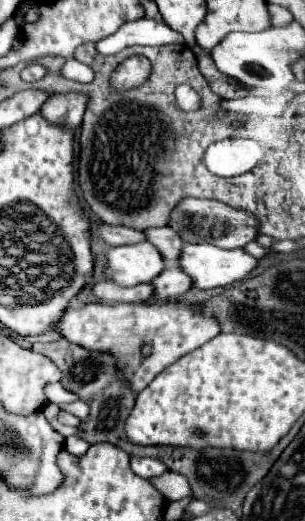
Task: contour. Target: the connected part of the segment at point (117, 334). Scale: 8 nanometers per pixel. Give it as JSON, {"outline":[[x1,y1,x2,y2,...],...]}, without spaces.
{"outline":[[184,302,162,304,86,304,82,308,68,308,62,320,54,324,56,332,84,348,108,350,118,360,120,374,128,380,132,390,142,392,158,372,174,364,174,360,192,352,220,332,220,326,202,316]]}

